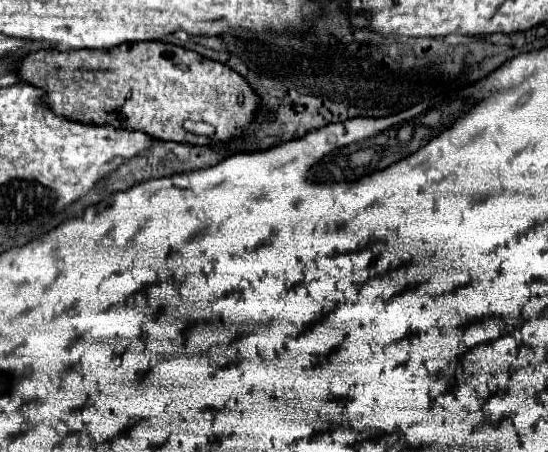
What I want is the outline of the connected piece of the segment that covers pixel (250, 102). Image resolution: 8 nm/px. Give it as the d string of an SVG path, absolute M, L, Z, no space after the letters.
M153 41L153 43L125 43L111 49L97 49L97 51L59 51L59 49L39 49L35 53L29 53L21 59L17 67L17 77L21 81L27 81L33 87L39 87L45 91L45 105L57 113L65 115L73 121L85 121L85 123L109 123L119 129L133 129L143 131L149 137L165 139L165 141L179 141L179 143L203 143L203 137L197 137L189 131L185 131L183 123L187 119L191 121L205 121L215 127L215 141L229 141L233 135L241 133L247 123L251 121L251 115L255 113L255 107L259 103L255 91L245 83L245 79L231 71L223 63L215 63L211 59L201 57L195 51Z

